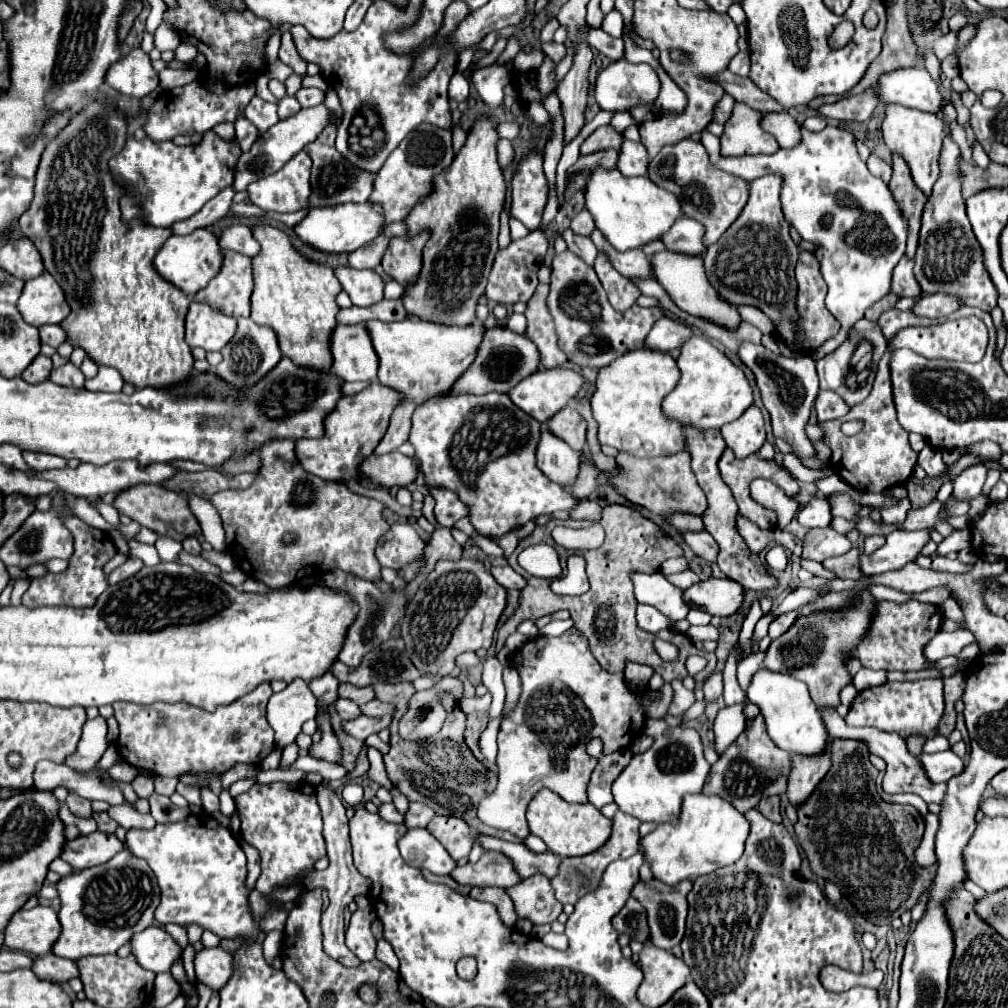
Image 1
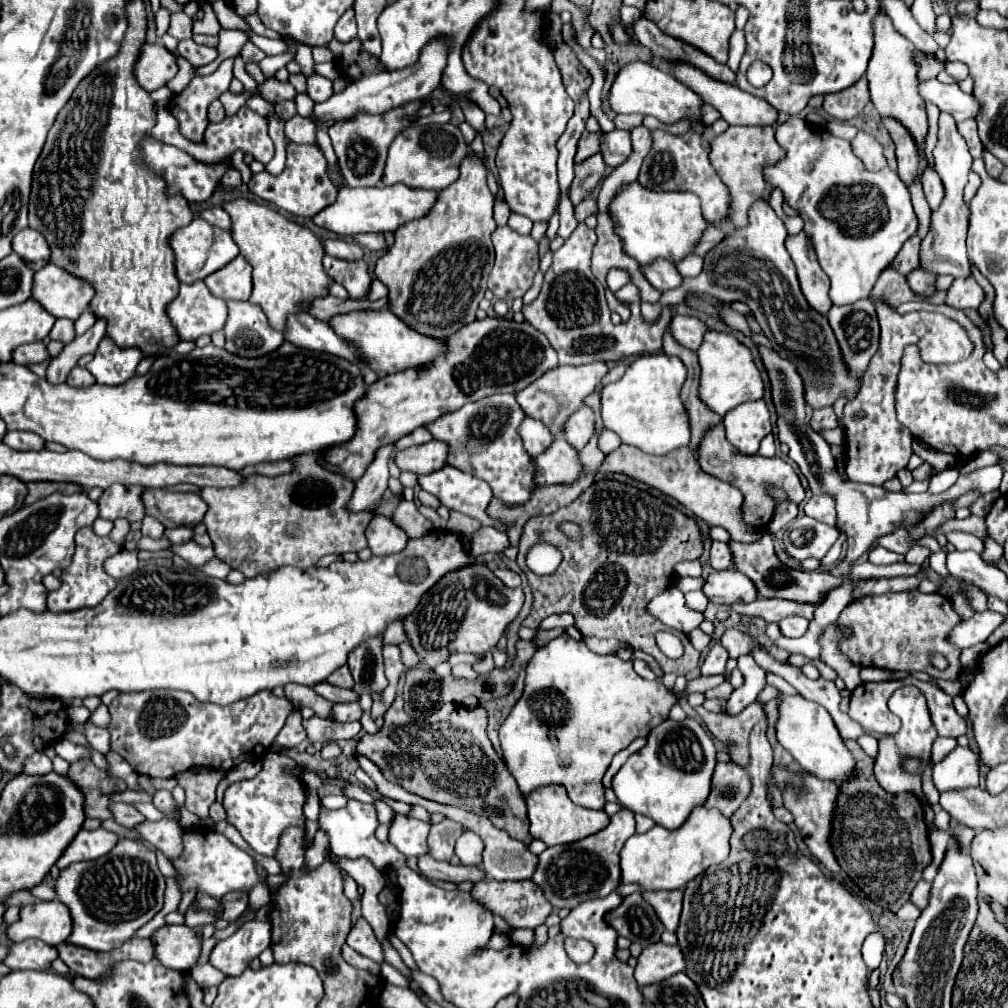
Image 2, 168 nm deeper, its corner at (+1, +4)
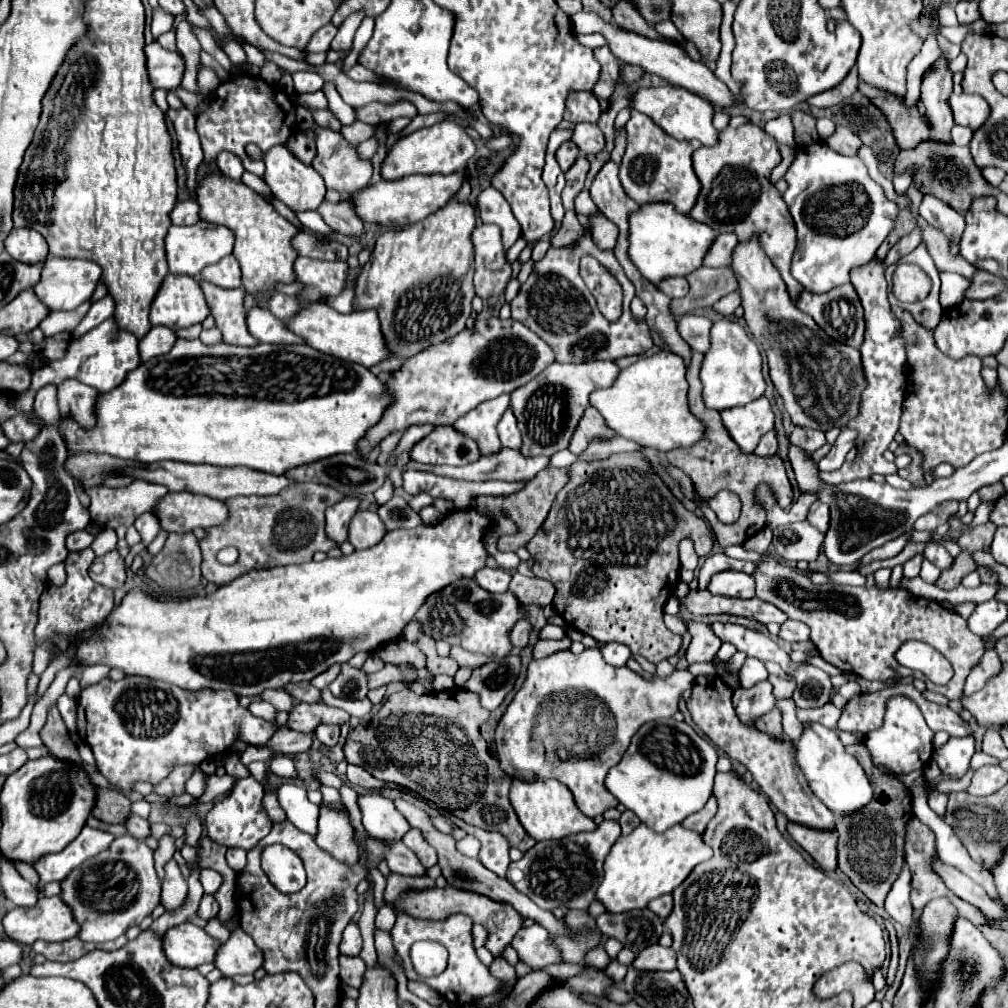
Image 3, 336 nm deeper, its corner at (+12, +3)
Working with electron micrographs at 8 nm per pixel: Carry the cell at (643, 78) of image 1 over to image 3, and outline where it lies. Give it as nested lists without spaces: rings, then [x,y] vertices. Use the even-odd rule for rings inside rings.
[[[673,85],[641,87],[629,97],[629,107],[635,111],[641,111],[643,115],[649,115],[649,119],[653,119],[653,123],[657,123],[673,139],[679,139],[679,141],[681,139],[683,141],[697,139],[703,145],[715,145],[717,143],[717,131],[711,123],[713,107],[705,99],[689,93],[687,89],[673,87]]]

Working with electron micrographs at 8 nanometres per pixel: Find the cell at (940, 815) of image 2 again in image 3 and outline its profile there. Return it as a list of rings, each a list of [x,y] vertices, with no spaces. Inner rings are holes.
[[[941,791],[933,793],[933,799],[929,799],[929,807],[937,813],[937,815],[945,815],[945,805],[947,805],[947,795]]]

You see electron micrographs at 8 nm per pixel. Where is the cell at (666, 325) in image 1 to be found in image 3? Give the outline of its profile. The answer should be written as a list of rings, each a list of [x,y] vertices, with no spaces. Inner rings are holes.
[[[687,313],[687,315],[679,317],[677,331],[693,351],[705,353],[709,349],[709,329],[711,329],[711,325],[713,323],[707,317]]]

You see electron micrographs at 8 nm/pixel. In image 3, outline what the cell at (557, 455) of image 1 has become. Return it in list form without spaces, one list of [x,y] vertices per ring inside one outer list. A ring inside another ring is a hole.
[[[507,409],[505,415],[501,417],[501,421],[497,425],[497,431],[499,431],[499,439],[501,439],[503,447],[521,449],[521,433],[517,431],[517,419],[515,419],[511,409]]]

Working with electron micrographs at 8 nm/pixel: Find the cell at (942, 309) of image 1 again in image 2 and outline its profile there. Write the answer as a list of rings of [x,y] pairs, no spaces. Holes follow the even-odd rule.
[[[966,276],[966,278],[956,278],[954,280],[954,284],[948,290],[946,302],[948,302],[948,306],[954,306],[958,310],[978,308],[982,304],[984,296],[986,294],[984,294],[982,286],[974,278]]]

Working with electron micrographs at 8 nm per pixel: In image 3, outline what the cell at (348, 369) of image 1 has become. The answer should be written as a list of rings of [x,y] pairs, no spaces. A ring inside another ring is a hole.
[[[253,307],[247,313],[247,329],[261,343],[301,343],[301,339],[297,339],[281,319],[273,319],[273,315],[263,307]]]

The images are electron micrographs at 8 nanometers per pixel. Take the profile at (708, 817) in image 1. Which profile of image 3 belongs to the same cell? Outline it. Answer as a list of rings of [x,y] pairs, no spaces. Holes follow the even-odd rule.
[[[641,823],[629,835],[619,837],[611,853],[607,855],[605,879],[599,885],[597,899],[603,901],[607,911],[611,913],[647,907],[651,899],[671,893],[679,883],[687,879],[695,865],[707,859],[711,859],[711,849],[703,843],[697,831],[689,831],[687,827],[675,825],[663,833],[655,833],[645,823]]]

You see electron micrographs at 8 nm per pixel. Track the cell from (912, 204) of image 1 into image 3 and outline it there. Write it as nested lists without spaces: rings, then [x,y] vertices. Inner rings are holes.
[[[859,83],[859,91],[865,97],[869,97],[869,101],[883,111],[883,115],[889,121],[889,127],[893,129],[893,135],[897,139],[899,149],[915,147],[917,143],[921,143],[921,141],[927,139],[929,127],[927,127],[925,119],[919,117],[917,109],[913,109],[909,113],[905,109],[905,105],[903,105],[903,99],[899,99],[895,95],[889,95],[885,91],[879,91],[875,87],[863,85],[863,83]]]

